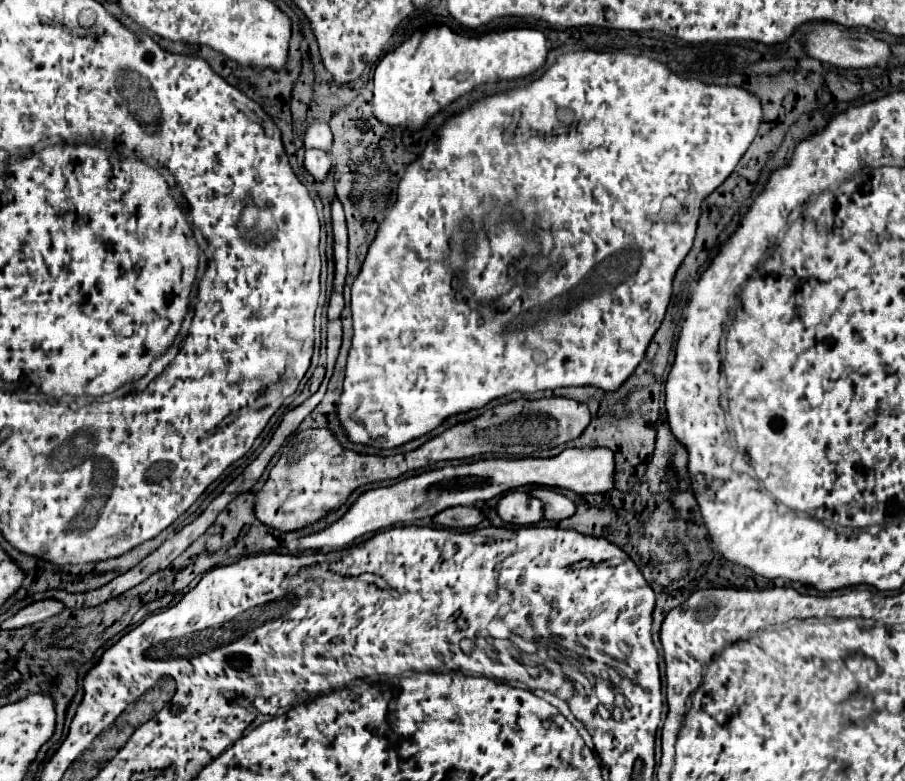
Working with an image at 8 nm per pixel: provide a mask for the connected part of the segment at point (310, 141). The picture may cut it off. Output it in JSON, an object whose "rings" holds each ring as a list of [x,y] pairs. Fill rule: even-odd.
{"rings":[[[315,122],[307,128],[305,132],[305,148],[319,148],[319,150],[329,150],[333,144],[333,136],[329,130],[329,124],[325,122]]]}

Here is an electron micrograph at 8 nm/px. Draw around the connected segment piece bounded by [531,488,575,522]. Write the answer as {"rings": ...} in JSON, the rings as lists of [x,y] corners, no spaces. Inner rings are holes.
{"rings":[[[535,488],[531,494],[535,494],[539,500],[543,500],[547,504],[545,506],[545,518],[547,520],[559,522],[559,520],[571,518],[575,514],[575,504],[551,488]]]}

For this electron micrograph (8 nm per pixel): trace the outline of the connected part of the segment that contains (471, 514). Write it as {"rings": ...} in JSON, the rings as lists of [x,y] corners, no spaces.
{"rings":[[[455,506],[443,510],[439,516],[433,518],[435,524],[447,526],[447,528],[473,528],[479,522],[485,520],[485,514],[475,506]]]}

